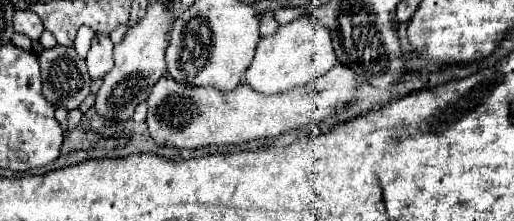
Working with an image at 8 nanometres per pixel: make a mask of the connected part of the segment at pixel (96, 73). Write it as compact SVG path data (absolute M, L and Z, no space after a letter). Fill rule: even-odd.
M101 33L93 37L89 55L87 55L87 67L91 79L101 79L105 73L113 67L113 41Z

